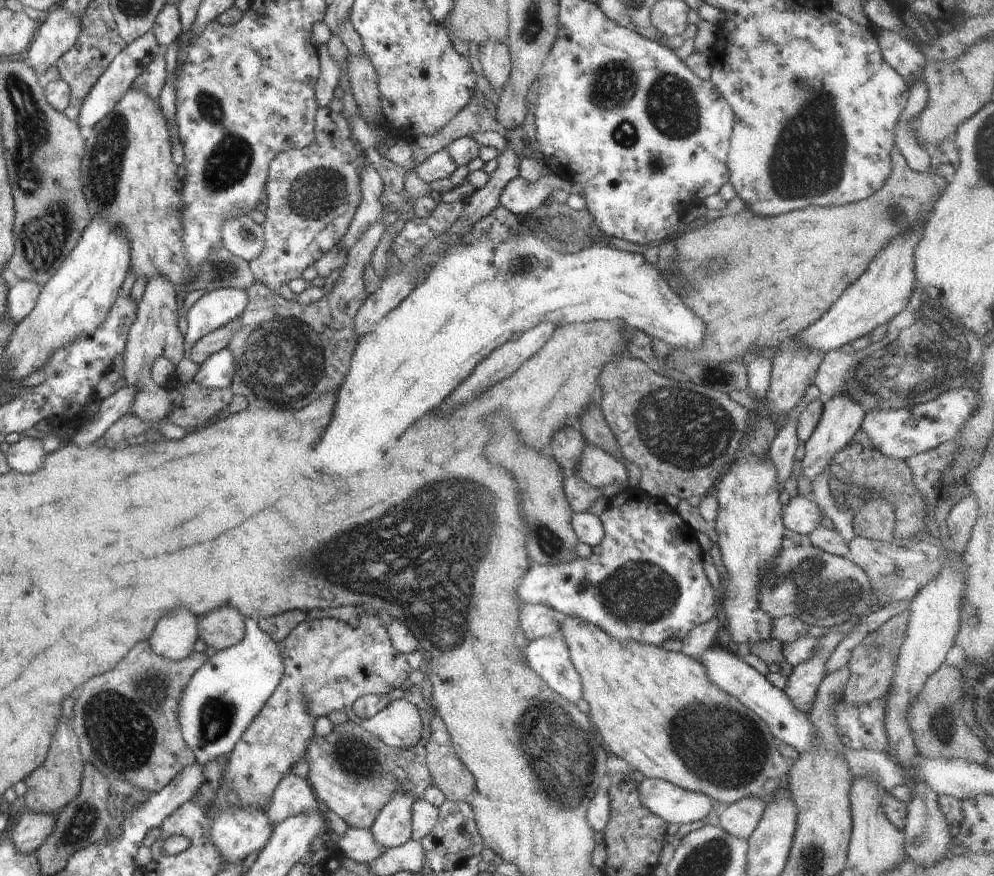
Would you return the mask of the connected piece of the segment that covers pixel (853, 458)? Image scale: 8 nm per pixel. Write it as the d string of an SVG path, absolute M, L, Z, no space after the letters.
M854 441L848 442L840 452L836 452L828 464L830 475L840 482L847 481L848 484L869 485L880 496L888 498L895 507L896 528L894 529L895 538L912 538L918 532L928 531L928 502L920 494L913 481L912 472L906 464L906 459L897 457L887 457L880 454L876 449L862 448Z

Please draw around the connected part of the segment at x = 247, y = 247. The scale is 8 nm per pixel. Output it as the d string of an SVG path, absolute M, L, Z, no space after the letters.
M248 215L228 218L222 224L220 236L226 250L248 263L250 260L258 258L265 240L261 225Z

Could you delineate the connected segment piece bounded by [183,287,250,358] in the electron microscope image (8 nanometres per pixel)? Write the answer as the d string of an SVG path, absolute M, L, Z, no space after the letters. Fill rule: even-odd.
M224 287L201 292L186 314L188 329L183 336L183 357L190 358L192 348L200 338L232 322L234 318L239 318L246 310L248 302L250 300L245 290L238 288Z

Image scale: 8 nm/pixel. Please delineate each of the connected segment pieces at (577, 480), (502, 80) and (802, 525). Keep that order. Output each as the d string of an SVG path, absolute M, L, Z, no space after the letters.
M570 469L564 472L563 489L570 508L576 513L590 510L594 500L602 495L599 488L590 486Z
M486 40L480 46L480 62L482 63L483 75L492 85L494 98L501 94L504 86L507 86L512 72L511 58L507 43Z
M796 495L783 509L783 523L787 533L809 534L820 525L824 514L812 498Z

